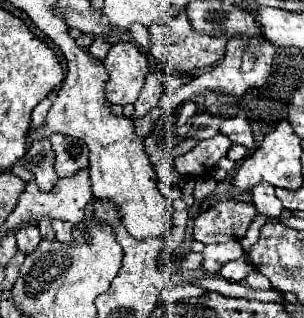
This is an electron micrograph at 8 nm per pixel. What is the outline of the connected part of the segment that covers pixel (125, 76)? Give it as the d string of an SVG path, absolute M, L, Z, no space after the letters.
M130 41L114 43L104 59L104 65L110 73L110 81L106 85L110 103L134 103L144 87L144 79L148 75L148 61L138 51L138 47Z

